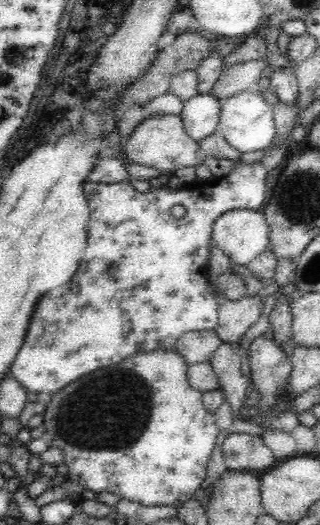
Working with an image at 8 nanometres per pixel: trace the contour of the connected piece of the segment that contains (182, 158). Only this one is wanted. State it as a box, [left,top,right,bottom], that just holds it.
[124,114,206,172]

